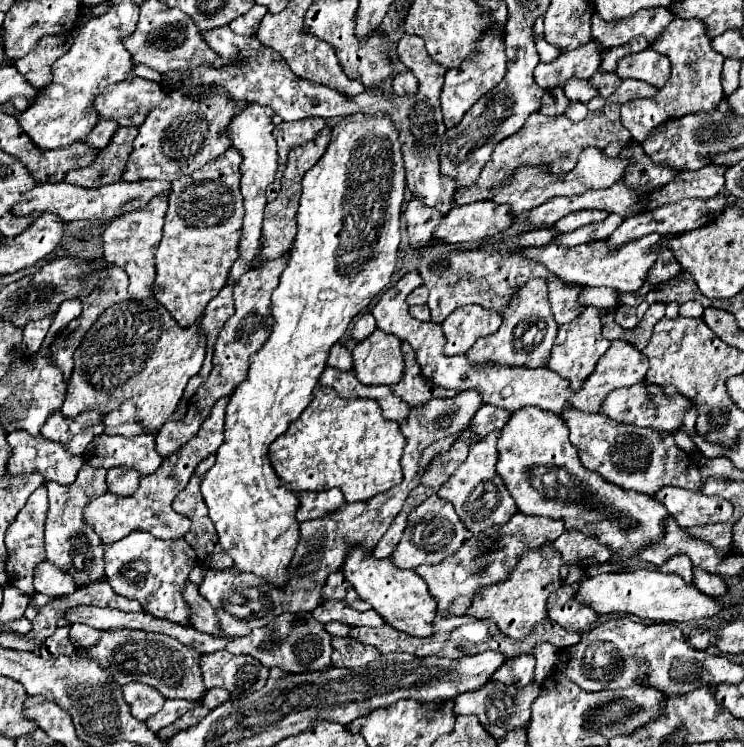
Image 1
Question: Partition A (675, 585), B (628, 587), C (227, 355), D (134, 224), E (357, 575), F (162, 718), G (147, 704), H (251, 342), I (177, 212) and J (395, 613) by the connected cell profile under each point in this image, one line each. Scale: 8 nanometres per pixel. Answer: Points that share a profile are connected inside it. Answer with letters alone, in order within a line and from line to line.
A B
C H
D
E J
F
G
I

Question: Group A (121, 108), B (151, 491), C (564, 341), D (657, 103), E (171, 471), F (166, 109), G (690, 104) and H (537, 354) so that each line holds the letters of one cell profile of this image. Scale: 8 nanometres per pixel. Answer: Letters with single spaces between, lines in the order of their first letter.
A
B E
C
D G
F
H

